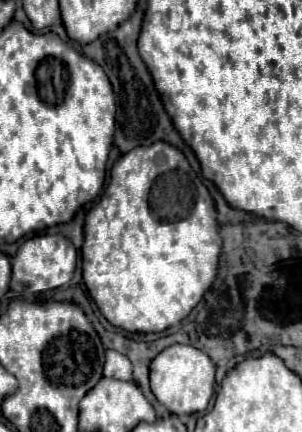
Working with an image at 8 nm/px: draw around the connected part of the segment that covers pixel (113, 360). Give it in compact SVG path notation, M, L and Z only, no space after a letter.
M106 350L104 376L116 378L116 380L132 380L132 364L130 364L130 360L124 354L116 352L116 350Z

